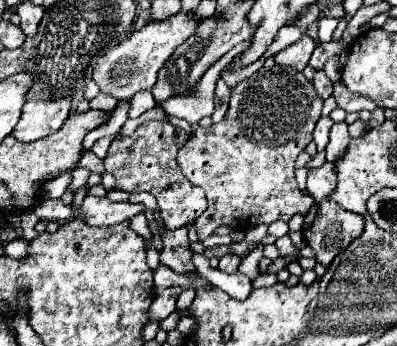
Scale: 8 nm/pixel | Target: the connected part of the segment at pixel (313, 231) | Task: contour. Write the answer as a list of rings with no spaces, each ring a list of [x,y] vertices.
[[[330,199],[316,201],[304,217],[302,235],[306,245],[314,249],[314,259],[320,265],[330,265],[332,259],[346,249],[352,239],[364,231],[364,219],[358,213],[344,211]]]

